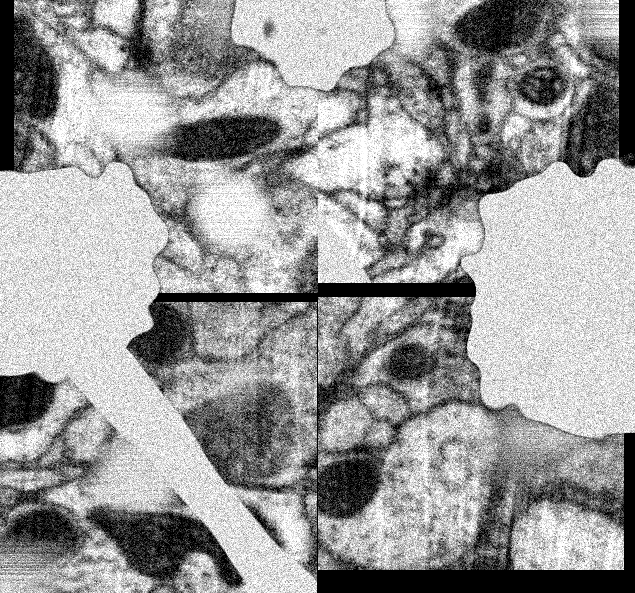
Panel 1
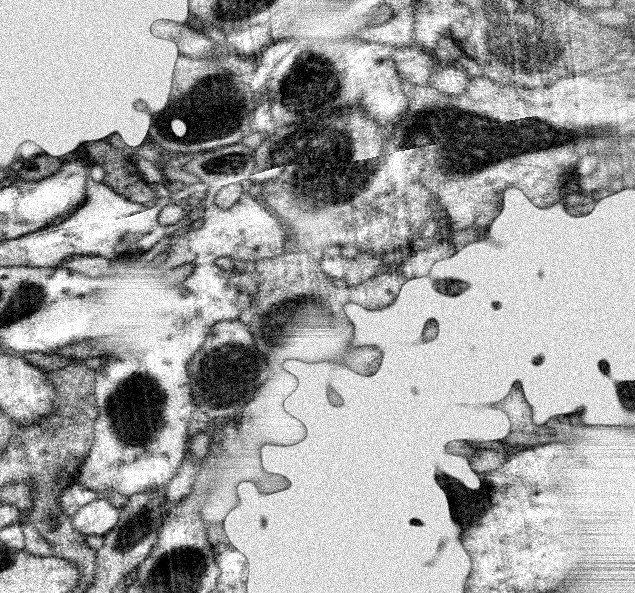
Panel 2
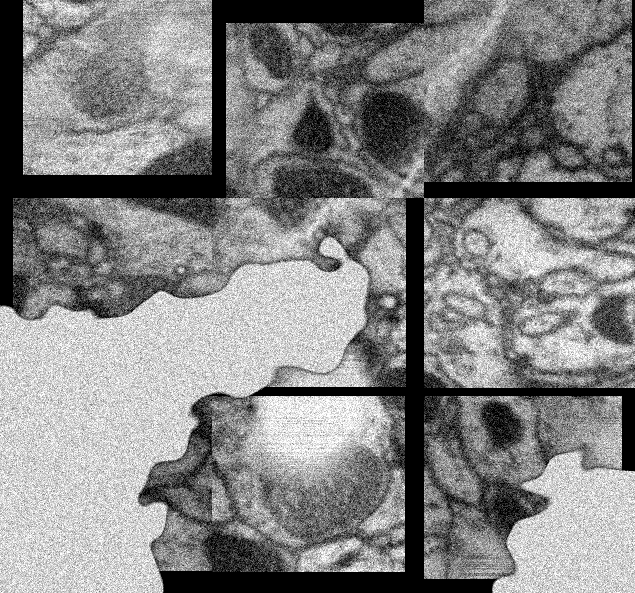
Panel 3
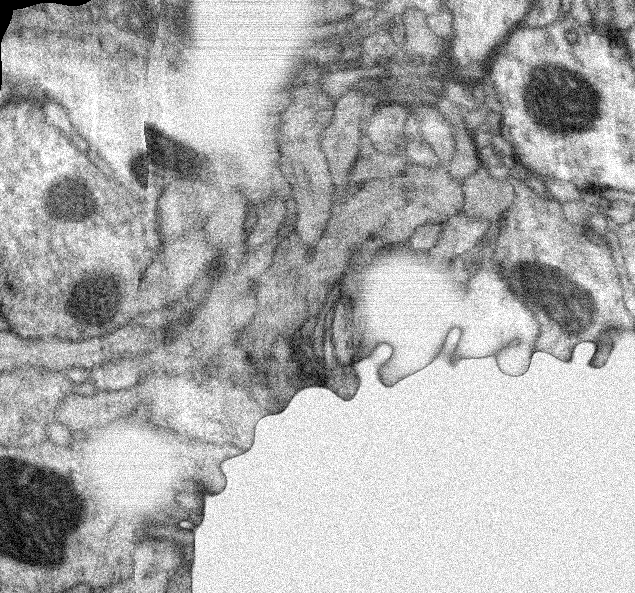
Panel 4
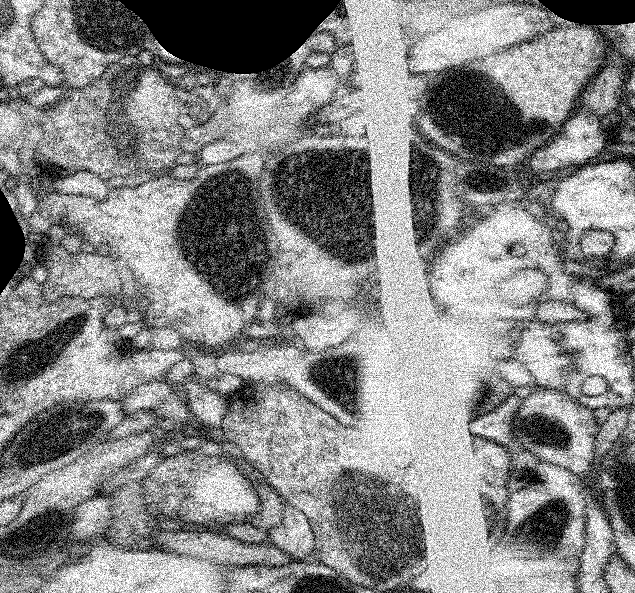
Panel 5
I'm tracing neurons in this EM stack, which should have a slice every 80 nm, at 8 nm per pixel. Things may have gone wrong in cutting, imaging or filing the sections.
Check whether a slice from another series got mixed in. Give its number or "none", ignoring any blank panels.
4

